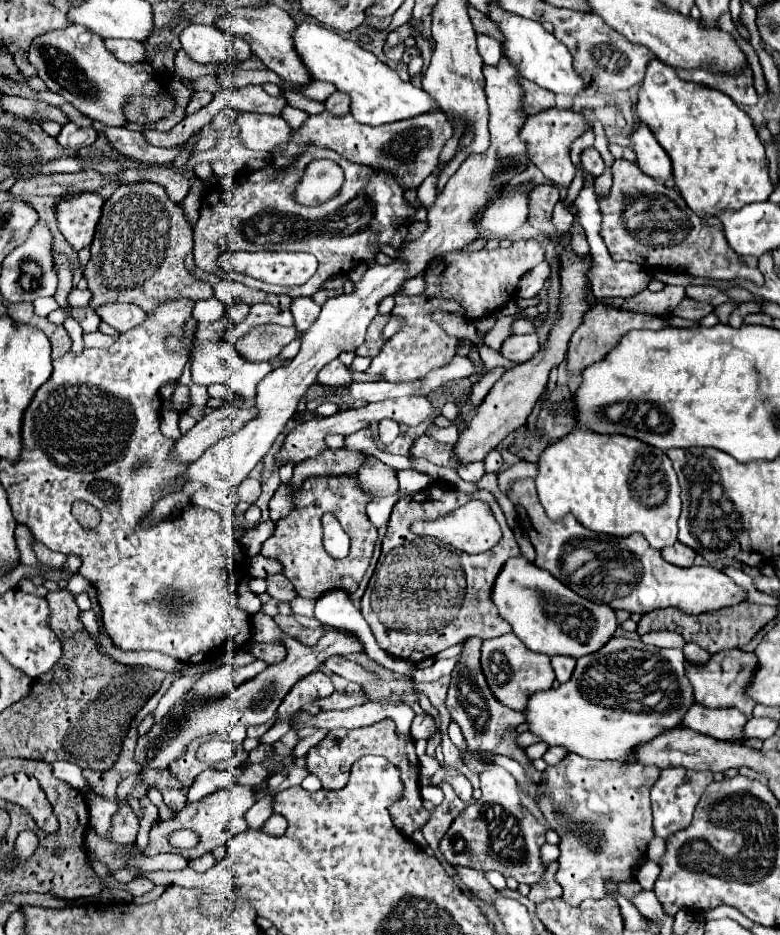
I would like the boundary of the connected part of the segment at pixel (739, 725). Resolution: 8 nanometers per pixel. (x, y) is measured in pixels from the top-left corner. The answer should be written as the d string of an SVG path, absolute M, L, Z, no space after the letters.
M695 703L689 709L687 717L683 719L683 727L709 735L713 739L721 739L721 741L739 737L745 723L747 719L739 709L733 709L733 707L707 709L699 703Z

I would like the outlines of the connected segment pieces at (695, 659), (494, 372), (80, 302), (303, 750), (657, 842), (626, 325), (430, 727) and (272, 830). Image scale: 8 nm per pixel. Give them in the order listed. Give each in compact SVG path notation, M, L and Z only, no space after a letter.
M687 643L687 645L683 647L683 653L685 653L685 659L691 661L691 663L705 663L705 661L711 657L709 653L705 653L705 649L697 647L695 643Z
M491 369L489 373L485 373L485 375L481 375L481 379L473 385L473 389L471 389L471 403L473 405L479 405L483 399L485 399L485 395L487 395L487 391L493 387L493 383L501 377L505 373L505 369Z
M73 289L67 297L71 307L85 307L89 305L89 299L91 299L91 291L79 291L79 289Z
M319 729L319 731L315 731L313 735L309 735L309 737L301 739L301 741L295 745L295 749L293 749L293 757L295 757L295 759L305 757L305 755L307 755L307 751L309 751L313 745L317 745L317 743L319 743L319 741L321 741L325 735L327 735L327 731Z
M655 836L651 840L651 842L654 842L654 843L652 844L651 847L650 847L650 843L649 843L648 859L651 859L659 864L659 861L662 858L662 856L664 855L665 850L666 850L664 843L661 843L661 842L665 842L665 840L661 839L658 836Z
M597 303L585 315L585 321L581 323L581 327L575 329L575 333L569 339L569 347L567 347L567 373L569 373L569 377L579 375L583 371L583 367L587 367L589 363L595 363L595 359L599 361L605 353L609 353L617 345L621 335L625 335L627 331L631 331L631 329L663 329L663 327L669 327L669 321L665 317L627 311L627 309L621 309L613 303Z
M417 715L413 719L413 725L411 725L411 735L413 739L431 739L435 735L437 727L435 727L435 719L431 715Z
M272 814L261 831L269 833L269 835L283 835L283 831L287 831L287 821L281 815Z

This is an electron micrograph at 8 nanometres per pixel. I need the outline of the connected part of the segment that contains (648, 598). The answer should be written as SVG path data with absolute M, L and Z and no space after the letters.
M533 479L513 483L509 499L515 503L519 519L535 547L535 565L547 569L555 579L563 581L569 589L589 601L605 603L611 609L625 609L629 613L649 613L665 607L675 607L683 613L703 613L737 605L745 599L743 589L739 589L725 573L711 565L693 565L687 569L675 567L639 533L629 535L627 539L593 533L573 515L567 515L561 521L551 521L539 503Z

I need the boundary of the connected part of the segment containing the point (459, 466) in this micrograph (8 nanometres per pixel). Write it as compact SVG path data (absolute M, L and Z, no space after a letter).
M453 461L453 469L457 471L457 475L463 479L463 481L479 481L483 477L483 461L475 461L475 463L455 463Z

